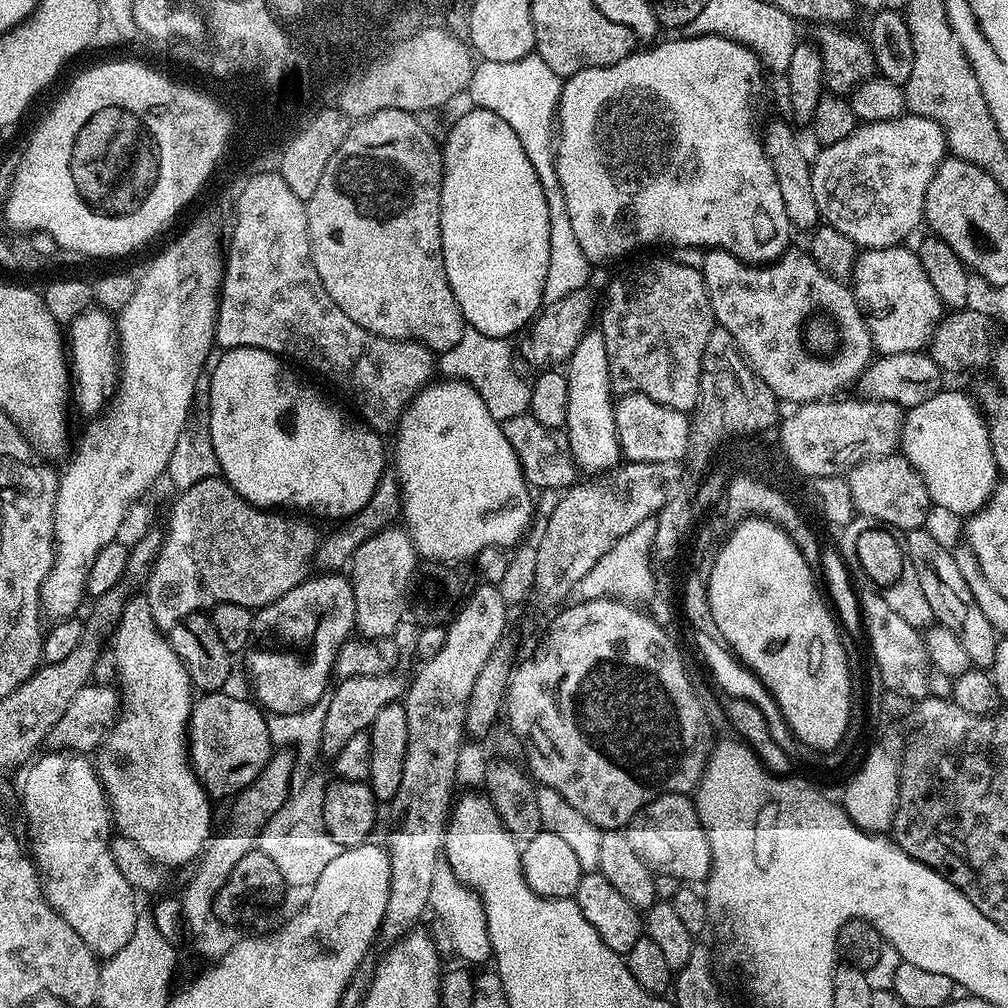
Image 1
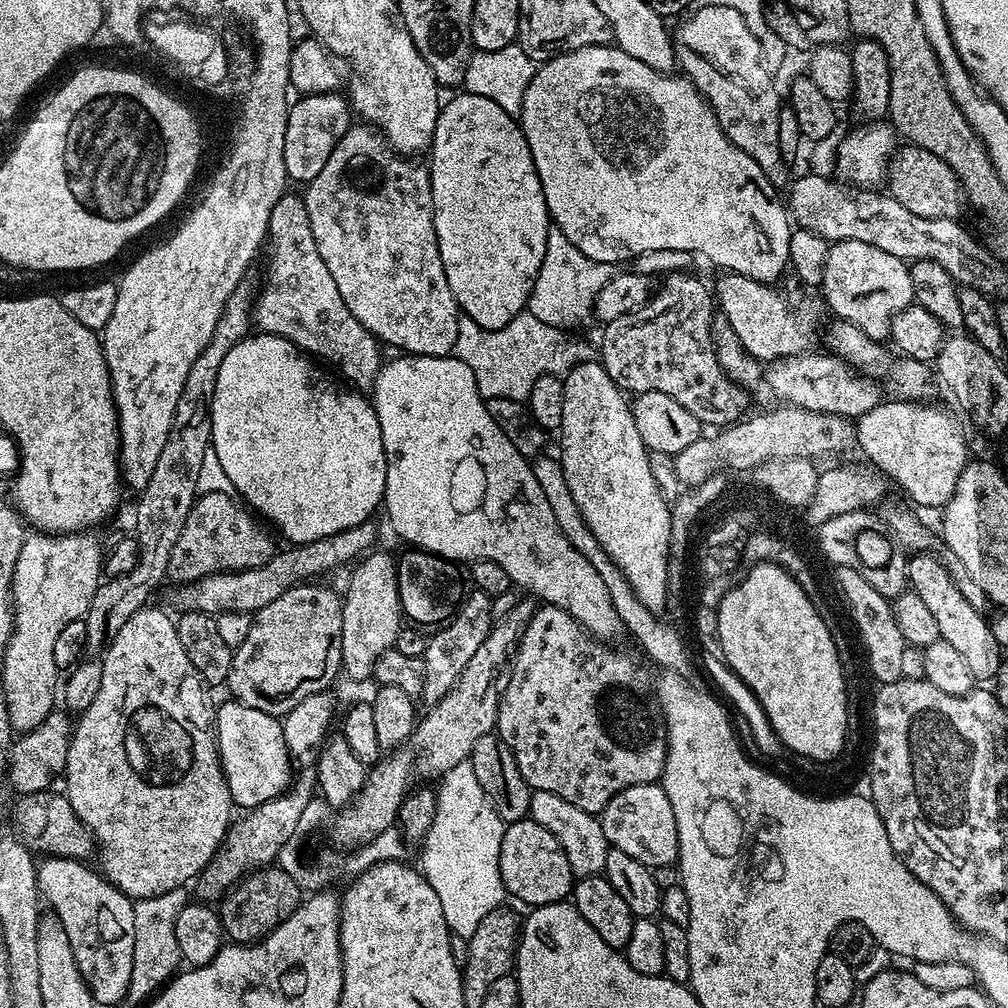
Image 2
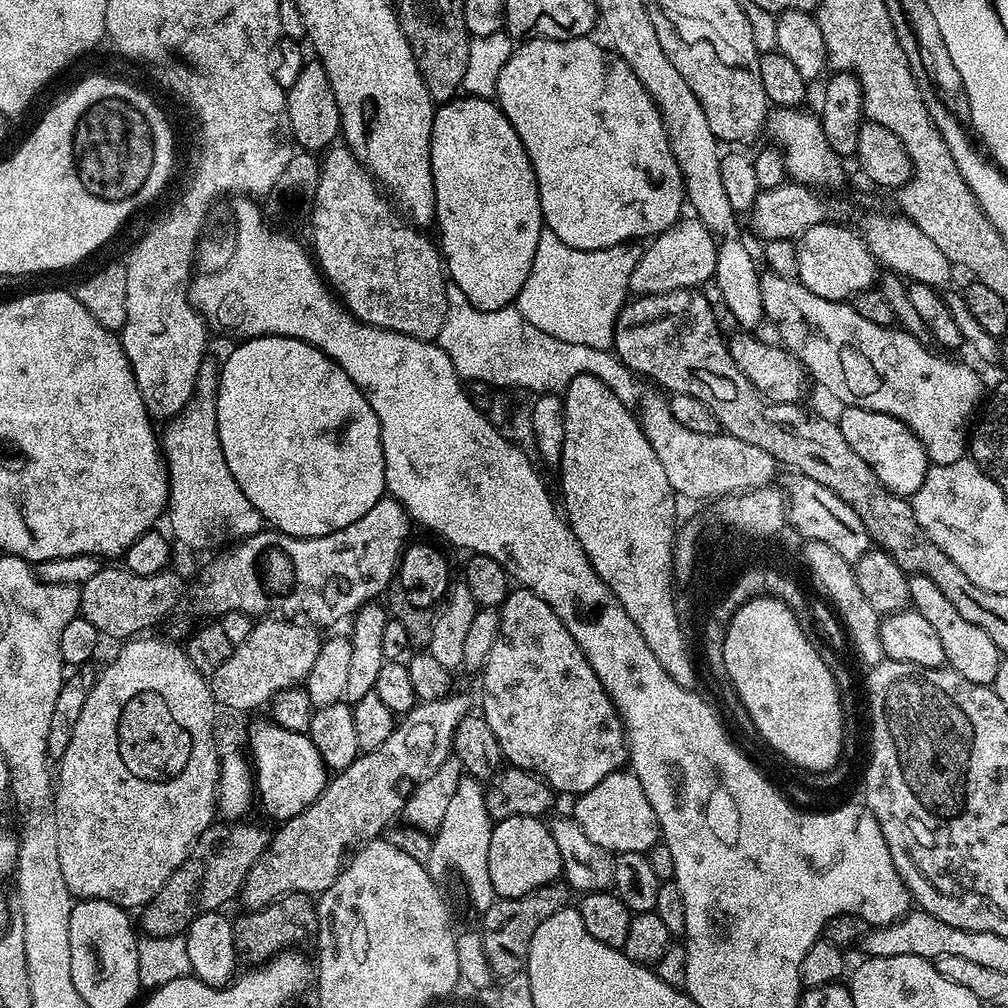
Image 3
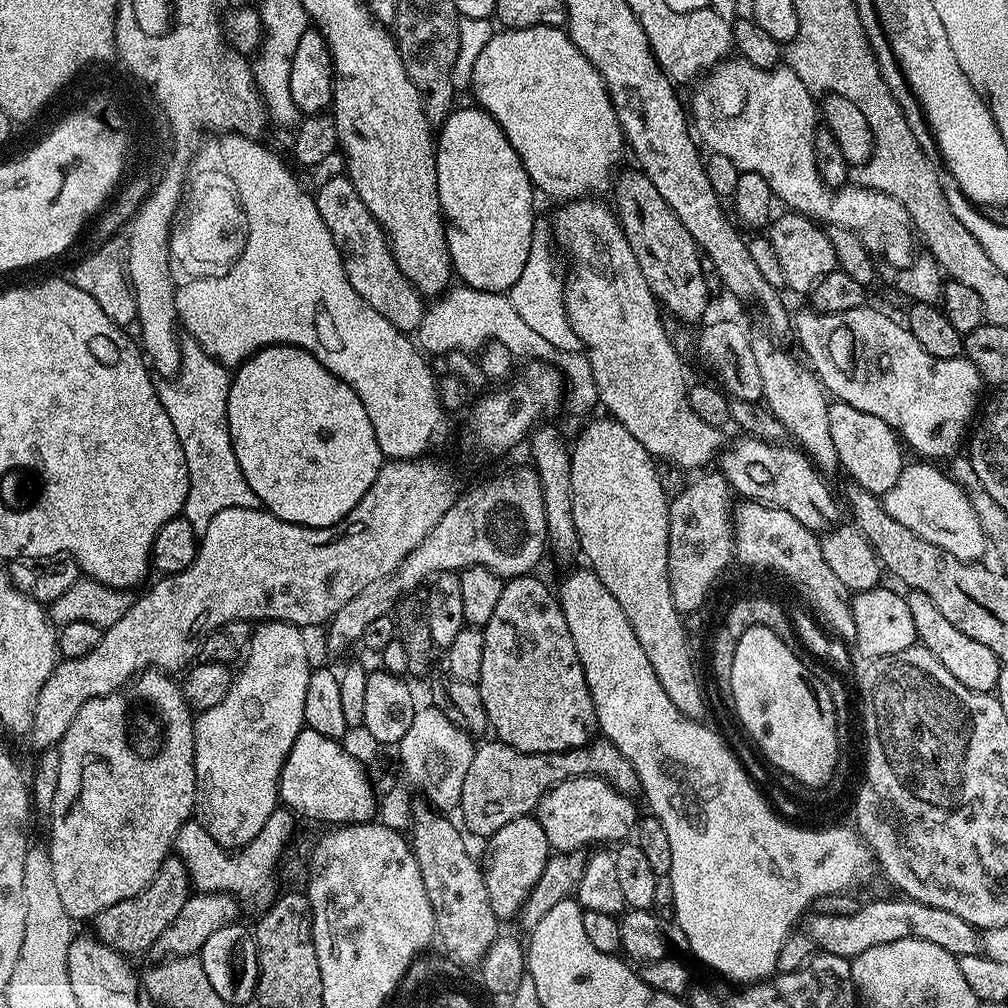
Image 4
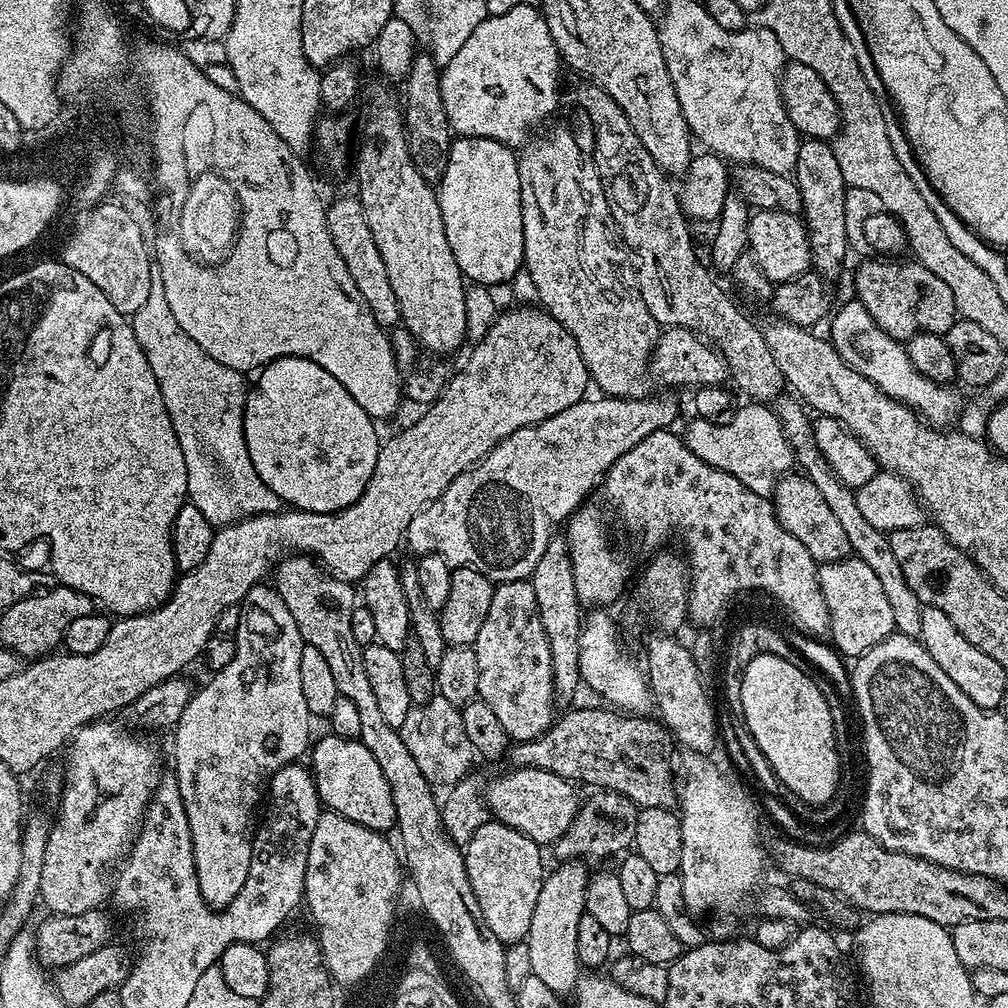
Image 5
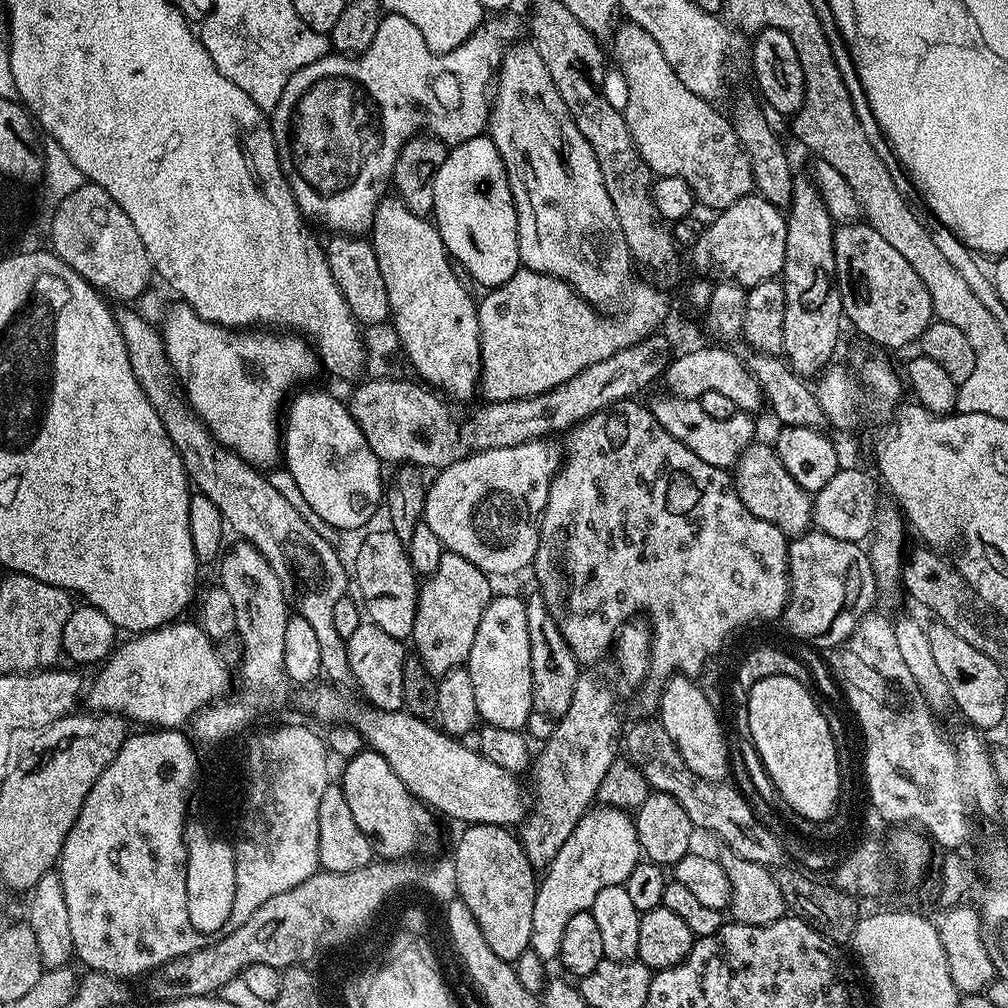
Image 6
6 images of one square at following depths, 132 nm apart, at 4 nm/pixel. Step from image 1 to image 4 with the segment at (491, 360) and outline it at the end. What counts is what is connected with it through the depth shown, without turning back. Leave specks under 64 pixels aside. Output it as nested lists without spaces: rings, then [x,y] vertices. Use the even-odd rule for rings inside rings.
[[[465,284],[457,285],[449,287],[427,307],[416,331],[416,342],[421,351],[432,356],[455,351],[474,352],[494,340],[506,347],[517,359],[556,364],[568,387],[564,406],[570,413],[580,416],[593,405],[597,405],[597,384],[594,382],[593,368],[585,353],[559,351],[539,333],[535,333],[512,306],[507,293],[474,290]]]

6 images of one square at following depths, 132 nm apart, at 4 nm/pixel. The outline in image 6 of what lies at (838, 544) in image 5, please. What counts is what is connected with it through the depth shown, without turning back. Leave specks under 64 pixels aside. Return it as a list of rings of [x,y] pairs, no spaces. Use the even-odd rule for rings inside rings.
[[[762,440],[753,441],[753,444],[740,456],[734,469],[733,484],[746,510],[754,514],[754,518],[762,518],[762,522],[778,526],[778,530],[782,530],[784,536],[789,538],[803,536],[813,527],[813,497],[790,477],[790,472],[782,466],[773,445],[769,443],[766,445]]]

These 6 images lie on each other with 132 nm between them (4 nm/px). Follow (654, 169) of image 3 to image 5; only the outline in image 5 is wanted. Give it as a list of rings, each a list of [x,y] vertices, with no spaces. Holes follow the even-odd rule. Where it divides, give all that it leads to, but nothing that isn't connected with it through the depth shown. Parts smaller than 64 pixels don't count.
[[[526,2],[522,6],[514,6],[514,10],[506,10],[506,14],[488,15],[482,26],[475,28],[474,34],[466,38],[462,50],[454,54],[450,63],[443,65],[440,73],[442,102],[453,133],[457,137],[490,138],[499,144],[507,144],[513,150],[519,149],[519,144],[523,145],[529,139],[528,131],[555,110],[560,100],[560,68],[560,51],[556,49],[543,11],[537,5],[535,8],[532,2]]]

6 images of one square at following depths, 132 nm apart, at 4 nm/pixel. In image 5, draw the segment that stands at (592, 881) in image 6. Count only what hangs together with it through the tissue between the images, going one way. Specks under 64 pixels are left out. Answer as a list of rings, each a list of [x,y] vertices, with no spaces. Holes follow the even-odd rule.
[[[564,862],[547,873],[542,886],[542,894],[538,894],[538,906],[534,906],[534,918],[530,918],[530,930],[528,931],[527,943],[530,946],[530,966],[533,976],[542,978],[550,990],[558,994],[565,994],[580,980],[582,966],[578,962],[578,922],[584,911],[584,899],[590,879],[589,873],[584,873],[583,863]]]

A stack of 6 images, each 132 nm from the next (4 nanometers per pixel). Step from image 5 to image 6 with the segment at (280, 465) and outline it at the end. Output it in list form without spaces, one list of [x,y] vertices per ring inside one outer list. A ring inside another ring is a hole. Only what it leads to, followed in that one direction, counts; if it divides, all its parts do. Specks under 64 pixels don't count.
[[[308,390],[297,391],[286,408],[286,419],[282,424],[283,463],[298,484],[298,490],[307,504],[307,511],[316,514],[335,530],[360,528],[371,522],[379,504],[381,507],[382,497],[386,492],[386,480],[380,477],[382,462],[376,457],[374,450],[370,450],[370,442],[366,442],[358,422],[343,399],[340,401],[328,392],[304,391]]]

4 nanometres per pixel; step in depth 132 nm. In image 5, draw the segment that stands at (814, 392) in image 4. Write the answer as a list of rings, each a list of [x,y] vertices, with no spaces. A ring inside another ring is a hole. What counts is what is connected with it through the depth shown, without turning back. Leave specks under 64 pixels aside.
[[[781,399],[778,404],[780,425],[784,427],[784,433],[792,447],[792,454],[799,471],[822,492],[822,497],[826,498],[827,505],[834,510],[838,522],[842,522],[842,531],[846,533],[846,538],[852,547],[851,555],[866,562],[866,566],[870,566],[870,570],[874,570],[874,574],[878,574],[878,582],[882,582],[882,591],[886,593],[886,598],[890,601],[890,610],[894,613],[896,631],[907,636],[919,637],[922,630],[922,610],[925,605],[920,603],[918,594],[914,594],[914,590],[910,590],[910,582],[906,582],[906,574],[902,574],[902,565],[898,563],[898,557],[895,556],[894,549],[890,546],[888,533],[878,530],[874,526],[870,526],[870,522],[866,522],[862,510],[858,510],[855,491],[838,479],[834,470],[826,462],[824,455],[818,450],[818,446],[814,442],[813,421],[810,419],[809,413],[795,399],[792,399],[793,401],[783,400]]]

